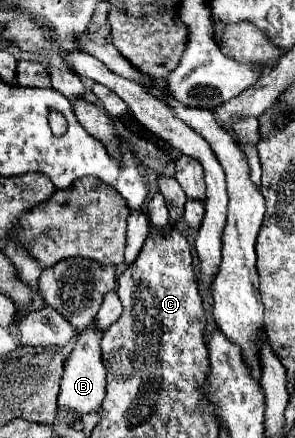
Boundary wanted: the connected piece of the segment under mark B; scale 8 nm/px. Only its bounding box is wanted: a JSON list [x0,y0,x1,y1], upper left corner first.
[58,325,106,417]

